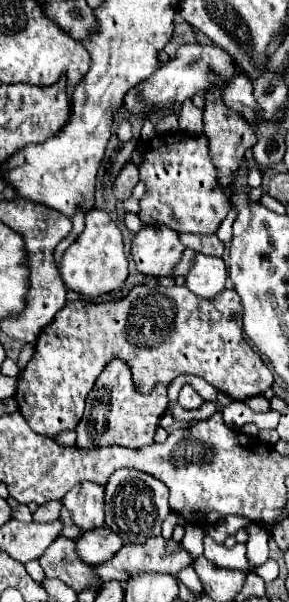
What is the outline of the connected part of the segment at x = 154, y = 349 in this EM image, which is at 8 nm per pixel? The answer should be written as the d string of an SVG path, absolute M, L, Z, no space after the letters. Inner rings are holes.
M134 285L130 293L118 301L110 303L84 303L80 299L68 301L62 311L56 313L54 321L44 327L36 341L34 357L20 371L16 383L16 403L28 425L46 437L54 437L62 431L70 431L82 419L84 401L90 389L94 387L96 377L104 371L104 367L120 359L132 371L132 381L136 391L142 395L150 395L158 383L170 383L178 375L198 375L216 387L220 393L228 395L232 401L246 401L250 397L262 395L272 385L272 371L260 359L260 355L250 347L244 339L242 329L242 303L236 291L224 289L216 301L200 299L192 295L188 287L148 287Z

